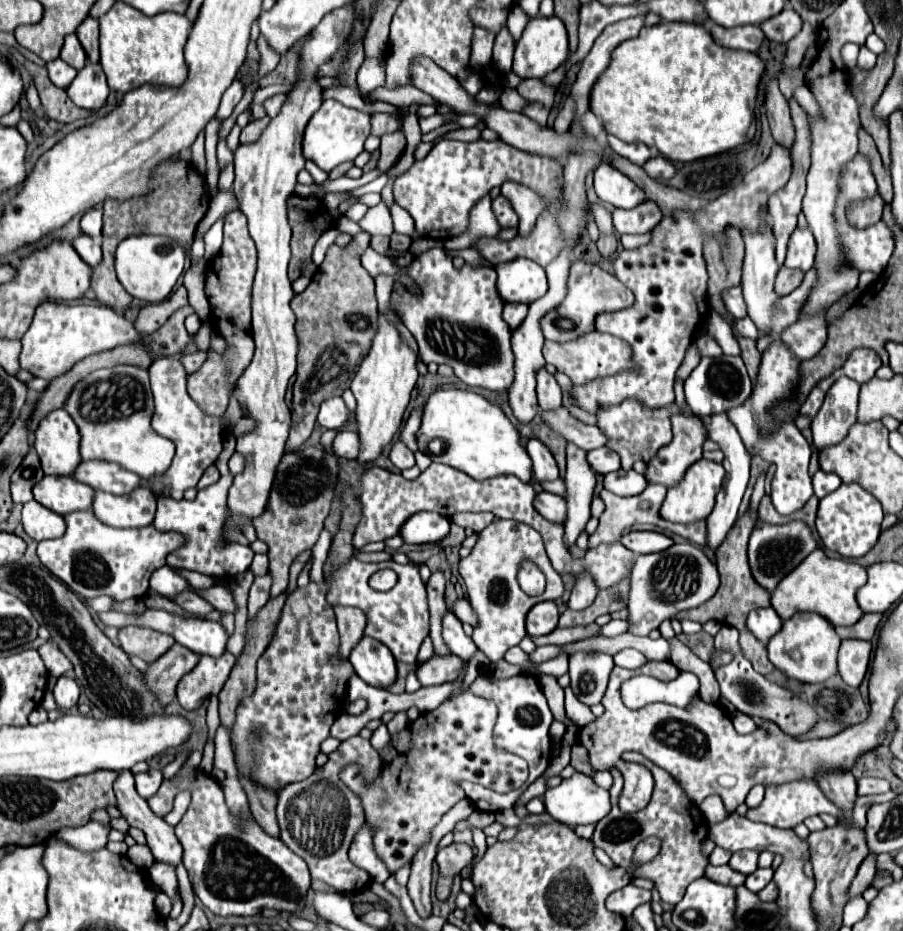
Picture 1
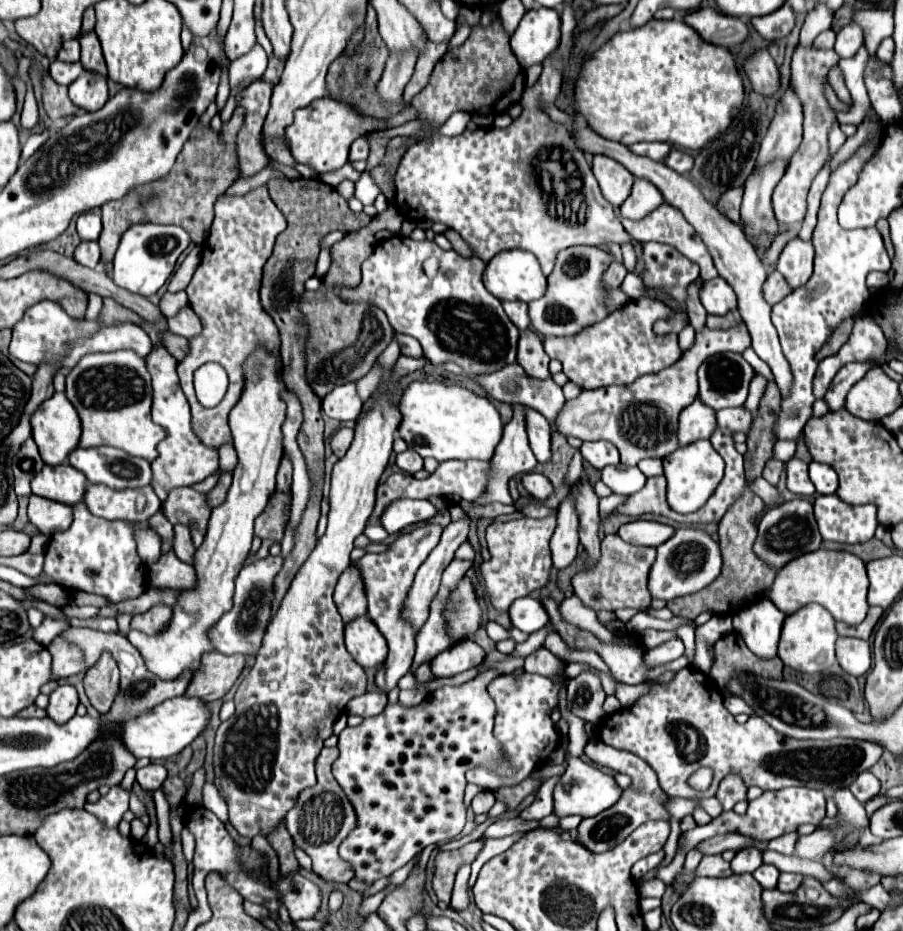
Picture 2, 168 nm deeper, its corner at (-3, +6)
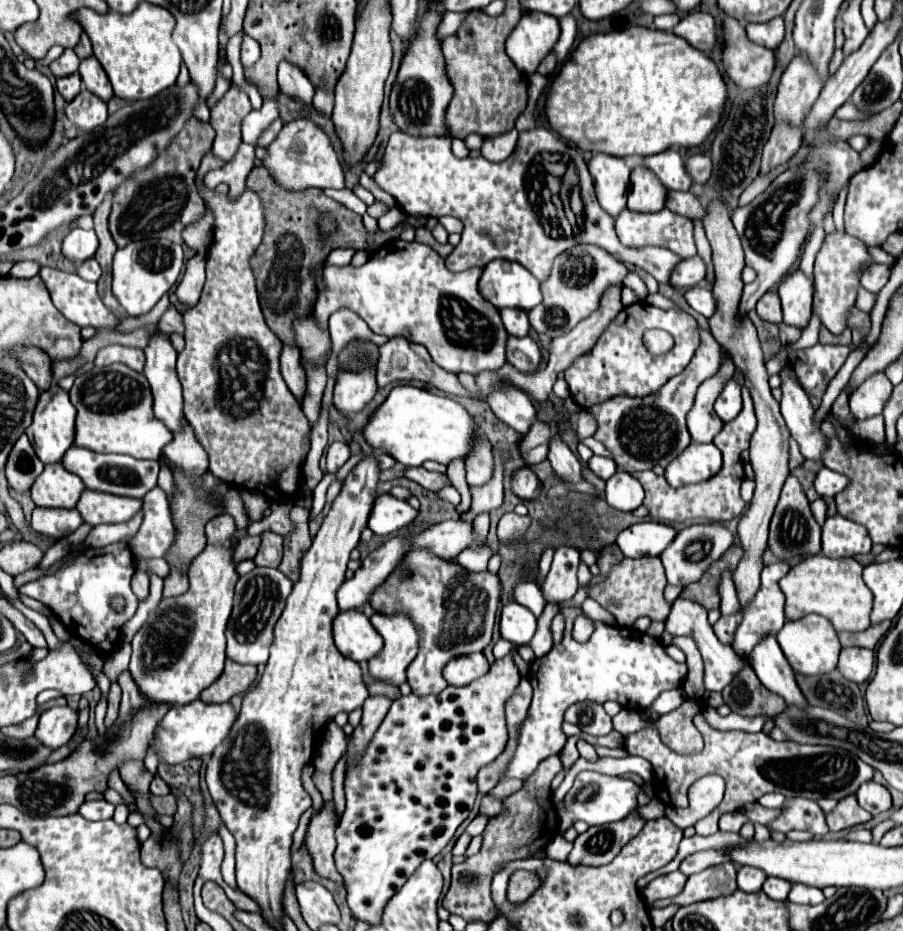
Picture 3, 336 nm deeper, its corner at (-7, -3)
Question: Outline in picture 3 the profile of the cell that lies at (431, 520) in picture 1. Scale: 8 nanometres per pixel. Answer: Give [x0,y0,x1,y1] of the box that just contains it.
[368,495,420,535]

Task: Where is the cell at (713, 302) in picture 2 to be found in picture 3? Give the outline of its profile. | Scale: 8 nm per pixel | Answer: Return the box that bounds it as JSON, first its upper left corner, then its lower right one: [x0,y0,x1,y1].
[684,287,716,317]

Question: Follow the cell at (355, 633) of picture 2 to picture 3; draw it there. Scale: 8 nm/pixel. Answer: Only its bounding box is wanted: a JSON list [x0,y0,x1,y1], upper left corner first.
[332,611,384,663]

